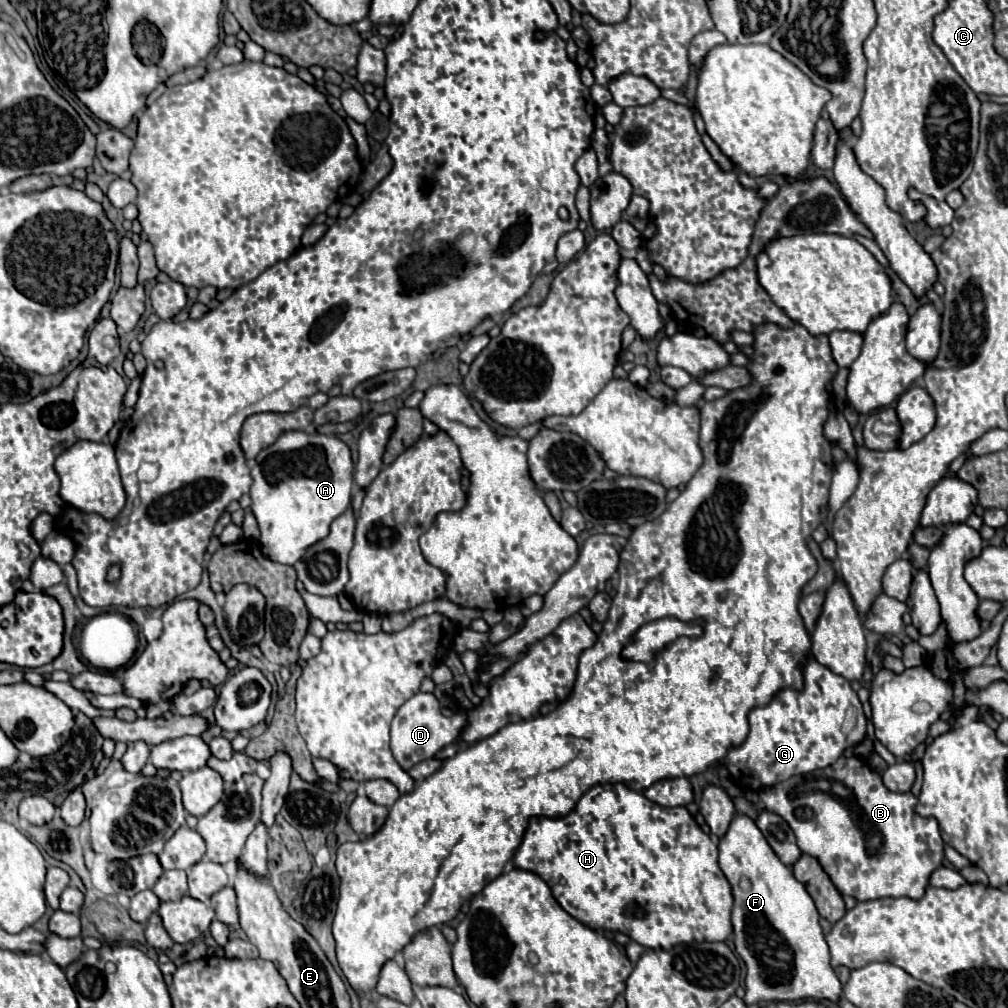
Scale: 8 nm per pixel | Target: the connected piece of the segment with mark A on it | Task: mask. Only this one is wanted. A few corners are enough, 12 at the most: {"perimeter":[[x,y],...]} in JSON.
{"perimeter":[[286,431],[252,467],[262,553],[294,565],[350,507],[334,435]]}

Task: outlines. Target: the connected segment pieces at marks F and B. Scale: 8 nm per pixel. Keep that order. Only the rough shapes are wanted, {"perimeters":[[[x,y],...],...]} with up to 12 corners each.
{"perimeters":[[[754,819],[718,843],[746,1005],[838,1001],[818,911]],[[860,757],[758,797],[856,901],[920,899],[938,821]]]}

